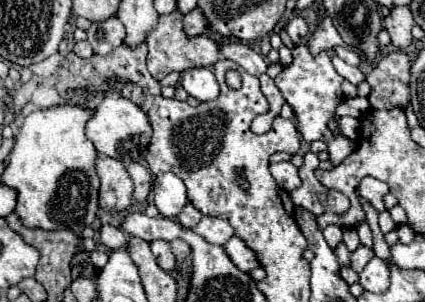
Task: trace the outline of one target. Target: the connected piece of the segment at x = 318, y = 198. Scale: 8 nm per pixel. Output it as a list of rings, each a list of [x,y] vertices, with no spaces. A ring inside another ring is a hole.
[[[309,151],[303,155],[303,165],[299,167],[299,177],[303,185],[291,193],[293,203],[305,207],[313,215],[321,215],[326,212],[345,213],[349,209],[349,199],[341,195],[339,191],[323,187],[317,181],[315,177],[317,165],[319,165],[319,159],[315,153]]]

